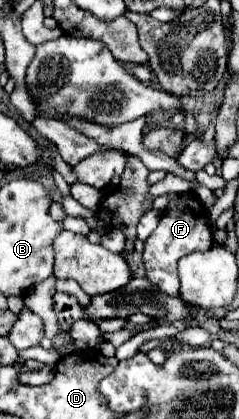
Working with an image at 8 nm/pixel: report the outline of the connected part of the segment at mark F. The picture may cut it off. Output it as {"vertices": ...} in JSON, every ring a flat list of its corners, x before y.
{"vertices":[[192,193,186,195,170,195,168,207,164,209,158,227,152,231,152,235,144,241,144,267,146,267,146,277,160,285,160,291,168,295,176,295,180,289,180,279,178,279,178,261,194,251,208,251,212,247,212,231,210,231,210,219,206,207,196,201]]}

